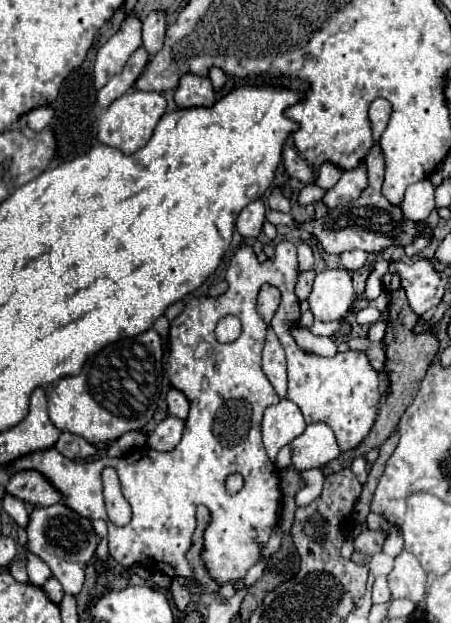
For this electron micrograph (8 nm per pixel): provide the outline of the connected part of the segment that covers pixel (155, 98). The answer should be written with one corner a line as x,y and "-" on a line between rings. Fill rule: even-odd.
143,90
127,92
121,98
117,98
101,116
97,124
97,138
101,144
119,148
125,154
133,154
135,150
143,148
149,142
159,118
165,114
165,108
167,102
161,92
143,92

